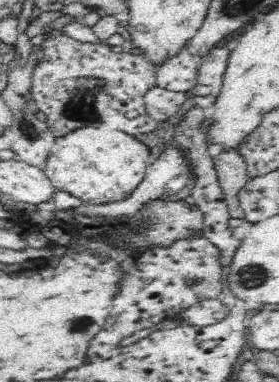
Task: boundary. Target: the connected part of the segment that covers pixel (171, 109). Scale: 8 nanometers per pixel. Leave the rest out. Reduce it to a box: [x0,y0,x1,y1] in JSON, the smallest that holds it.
[144,86,187,122]

